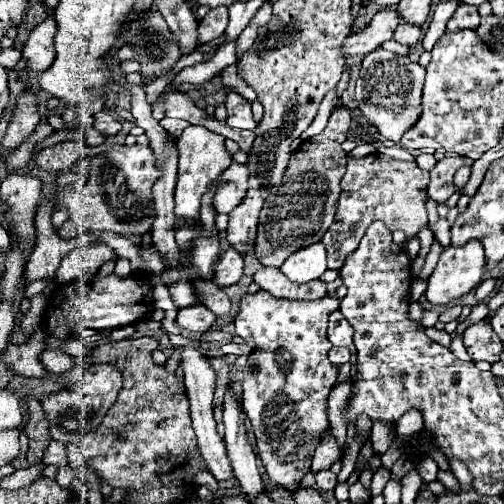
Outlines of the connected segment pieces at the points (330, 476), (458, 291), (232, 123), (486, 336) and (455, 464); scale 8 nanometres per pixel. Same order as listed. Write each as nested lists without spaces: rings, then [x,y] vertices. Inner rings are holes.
[[[329,469],[317,471],[317,473],[315,473],[315,481],[317,481],[317,487],[319,487],[321,491],[333,491],[335,485],[337,485],[337,477],[335,477],[335,473],[329,471]]]
[[[467,241],[463,247],[449,245],[429,277],[425,295],[433,305],[445,305],[479,285],[483,273],[485,249],[479,241]]]
[[[229,91],[227,99],[225,99],[225,107],[227,107],[227,125],[229,127],[237,127],[237,129],[255,129],[257,121],[253,119],[251,113],[251,103],[245,101],[239,93]]]
[[[475,323],[471,327],[467,327],[465,331],[465,349],[471,357],[471,361],[487,361],[487,363],[495,363],[503,351],[503,343],[497,337],[497,333],[491,329],[491,325],[487,323]]]
[[[449,461],[451,463],[451,471],[457,477],[457,481],[463,488],[468,488],[468,476],[470,473],[467,466],[462,461]]]

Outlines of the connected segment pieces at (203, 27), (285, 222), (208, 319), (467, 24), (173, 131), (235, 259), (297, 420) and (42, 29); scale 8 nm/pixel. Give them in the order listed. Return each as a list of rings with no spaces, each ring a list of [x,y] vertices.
[[[217,7],[211,9],[201,21],[199,21],[199,29],[197,29],[197,45],[203,43],[211,43],[213,39],[221,37],[223,31],[227,27],[227,7]]]
[[[317,135],[301,143],[301,147],[291,155],[281,183],[273,187],[259,215],[255,255],[263,265],[281,267],[293,251],[321,241],[335,217],[337,199],[341,193],[339,181],[345,173],[345,161],[347,159],[345,151],[341,151],[341,143],[325,135]]]
[[[199,303],[179,309],[177,313],[177,325],[193,333],[205,333],[213,327],[213,323],[215,323],[215,315],[205,305]]]
[[[461,3],[453,17],[447,21],[447,31],[461,31],[461,29],[477,29],[479,25],[479,13],[475,5]]]
[[[161,119],[159,121],[163,127],[165,127],[165,131],[169,133],[169,135],[173,135],[173,137],[179,137],[181,133],[183,133],[183,129],[189,125],[187,121],[181,121],[181,119]]]
[[[229,247],[215,265],[215,283],[219,287],[225,287],[237,283],[241,275],[243,275],[243,257]]]
[[[257,291],[257,293],[247,293],[241,297],[239,301],[239,313],[235,315],[235,333],[239,337],[243,337],[251,347],[253,347],[253,353],[247,357],[247,365],[245,365],[245,371],[243,371],[243,411],[247,413],[249,421],[251,421],[251,427],[255,431],[255,437],[257,437],[257,451],[259,451],[259,457],[265,465],[265,471],[269,475],[269,479],[275,483],[275,485],[281,485],[285,489],[293,489],[301,477],[311,469],[311,457],[313,457],[313,451],[319,443],[319,437],[321,433],[329,427],[329,419],[327,419],[327,395],[329,391],[333,389],[335,381],[337,381],[337,367],[331,365],[331,361],[327,359],[327,353],[331,351],[331,343],[327,339],[327,321],[329,321],[329,315],[333,311],[339,309],[339,299],[335,297],[321,297],[321,299],[315,299],[315,301],[291,301],[291,299],[277,299],[273,297],[271,293],[267,291]]]
[[[47,17],[29,33],[23,45],[23,57],[27,59],[27,69],[41,73],[53,65],[55,33],[57,33],[57,21],[53,21],[53,17]]]

